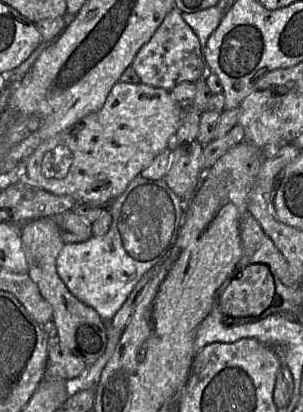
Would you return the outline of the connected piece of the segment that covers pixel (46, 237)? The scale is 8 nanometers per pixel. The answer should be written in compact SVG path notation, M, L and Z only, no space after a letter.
M52 217L30 220L20 227L20 237L28 264L28 274L38 286L41 295L52 306L52 321L57 328L59 343L87 365L94 364L106 349L106 323L94 308L84 304L71 293L57 272L56 260L65 246L58 224Z

